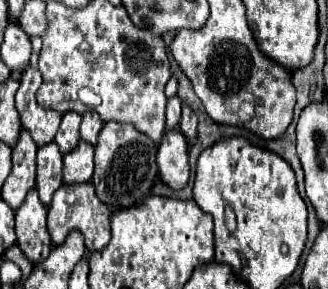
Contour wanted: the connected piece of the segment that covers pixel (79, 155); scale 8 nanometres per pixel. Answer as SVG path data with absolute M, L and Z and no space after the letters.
M81 140L75 150L63 156L63 182L65 184L89 182L91 174L93 174L93 146Z

